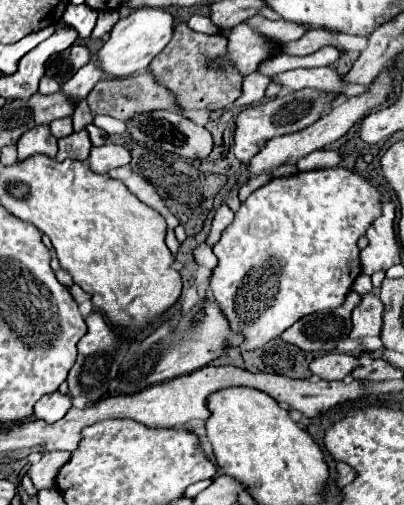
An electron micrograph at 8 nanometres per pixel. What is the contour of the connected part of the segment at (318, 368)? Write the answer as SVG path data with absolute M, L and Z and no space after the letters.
M324 354L314 358L310 364L312 374L318 374L326 380L342 380L358 366L358 358L352 354Z

